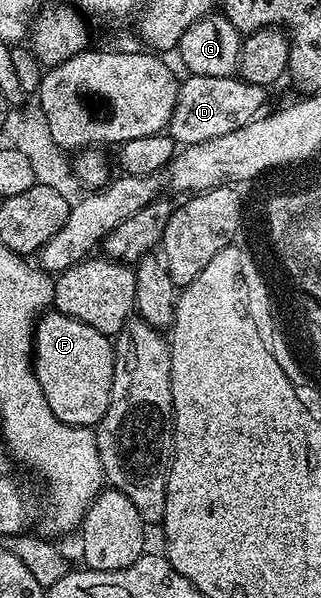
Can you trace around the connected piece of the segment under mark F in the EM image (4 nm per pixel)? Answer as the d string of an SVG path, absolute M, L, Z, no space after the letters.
M47 310L34 324L34 372L44 389L48 409L68 425L97 428L98 422L108 413L108 401L112 397L112 373L114 372L114 345L111 336L84 325L64 313Z

